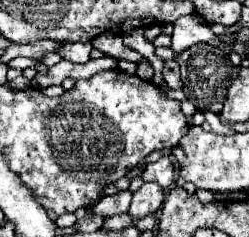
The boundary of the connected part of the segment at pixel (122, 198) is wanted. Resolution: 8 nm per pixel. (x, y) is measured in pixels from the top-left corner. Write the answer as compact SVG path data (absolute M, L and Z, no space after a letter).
M119 191L115 195L103 197L89 213L97 213L103 217L111 217L111 215L119 215L119 213L127 213L129 203L131 203L131 191Z

